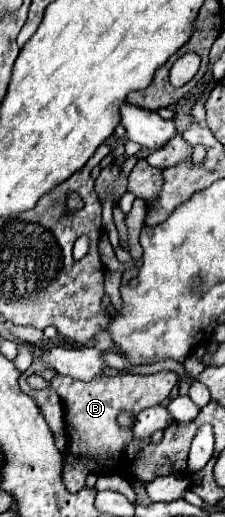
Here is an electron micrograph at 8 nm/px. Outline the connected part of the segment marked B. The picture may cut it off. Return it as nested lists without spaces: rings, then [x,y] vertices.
[[[164,370],[150,376],[138,376],[138,374],[118,374],[118,376],[98,376],[92,382],[80,382],[70,376],[56,374],[50,382],[46,382],[42,376],[28,376],[30,388],[54,388],[62,400],[64,406],[64,422],[66,422],[66,460],[62,470],[62,482],[68,488],[68,492],[78,492],[86,486],[86,476],[90,472],[102,474],[108,470],[108,464],[118,462],[126,450],[126,446],[132,442],[134,432],[132,428],[122,428],[118,424],[120,412],[130,412],[132,416],[138,416],[144,408],[162,404],[172,388],[178,383],[178,374]]]

